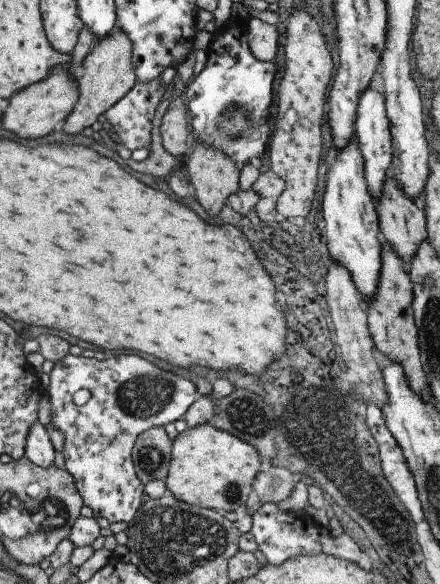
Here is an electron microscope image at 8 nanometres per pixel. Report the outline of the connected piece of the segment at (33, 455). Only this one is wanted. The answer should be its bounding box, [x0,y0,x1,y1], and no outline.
[24,423,55,469]

